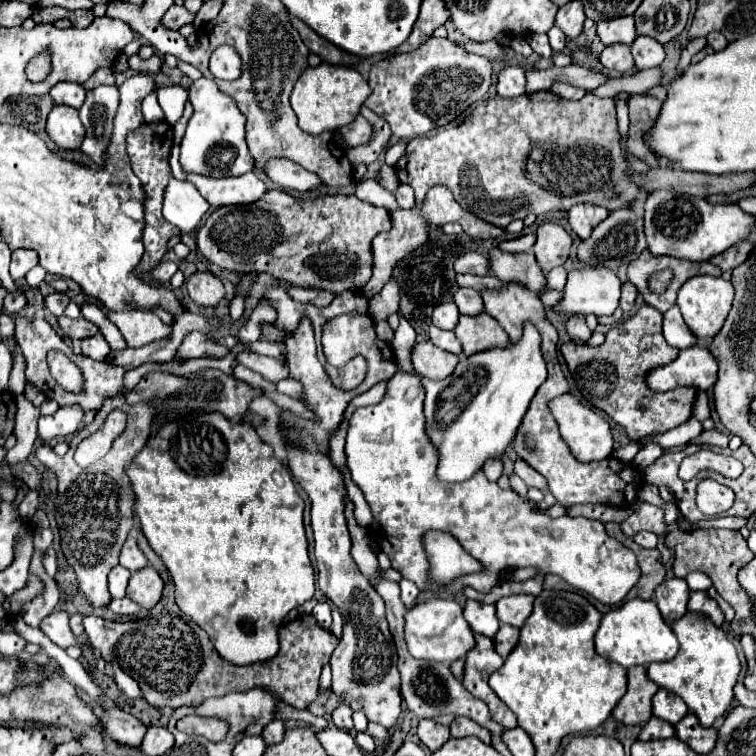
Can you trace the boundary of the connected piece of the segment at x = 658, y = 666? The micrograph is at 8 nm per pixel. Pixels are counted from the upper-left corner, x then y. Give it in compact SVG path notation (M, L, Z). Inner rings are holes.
M686 613L678 621L674 621L672 631L680 641L678 655L668 663L652 663L648 667L648 677L654 683L670 693L682 697L688 709L698 717L702 727L710 727L718 717L722 717L730 703L734 701L734 685L740 675L740 659L736 647L728 641L726 633L716 627L702 613Z

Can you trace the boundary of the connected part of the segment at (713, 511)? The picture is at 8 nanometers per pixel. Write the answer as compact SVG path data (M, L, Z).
M704 479L698 485L696 503L704 515L720 515L734 505L734 491L712 479Z

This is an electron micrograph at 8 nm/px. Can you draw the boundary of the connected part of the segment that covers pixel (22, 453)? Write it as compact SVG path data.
M18 395L16 401L18 401L18 411L16 411L14 435L18 437L18 443L8 451L6 461L10 465L28 461L28 455L34 451L36 445L36 421L40 415L40 409L34 407L24 395Z

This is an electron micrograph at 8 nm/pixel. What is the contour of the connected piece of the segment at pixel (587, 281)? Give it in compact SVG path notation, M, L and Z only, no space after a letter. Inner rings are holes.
M574 269L568 273L564 295L554 305L554 311L564 315L612 315L618 307L620 285L620 279L610 269Z

